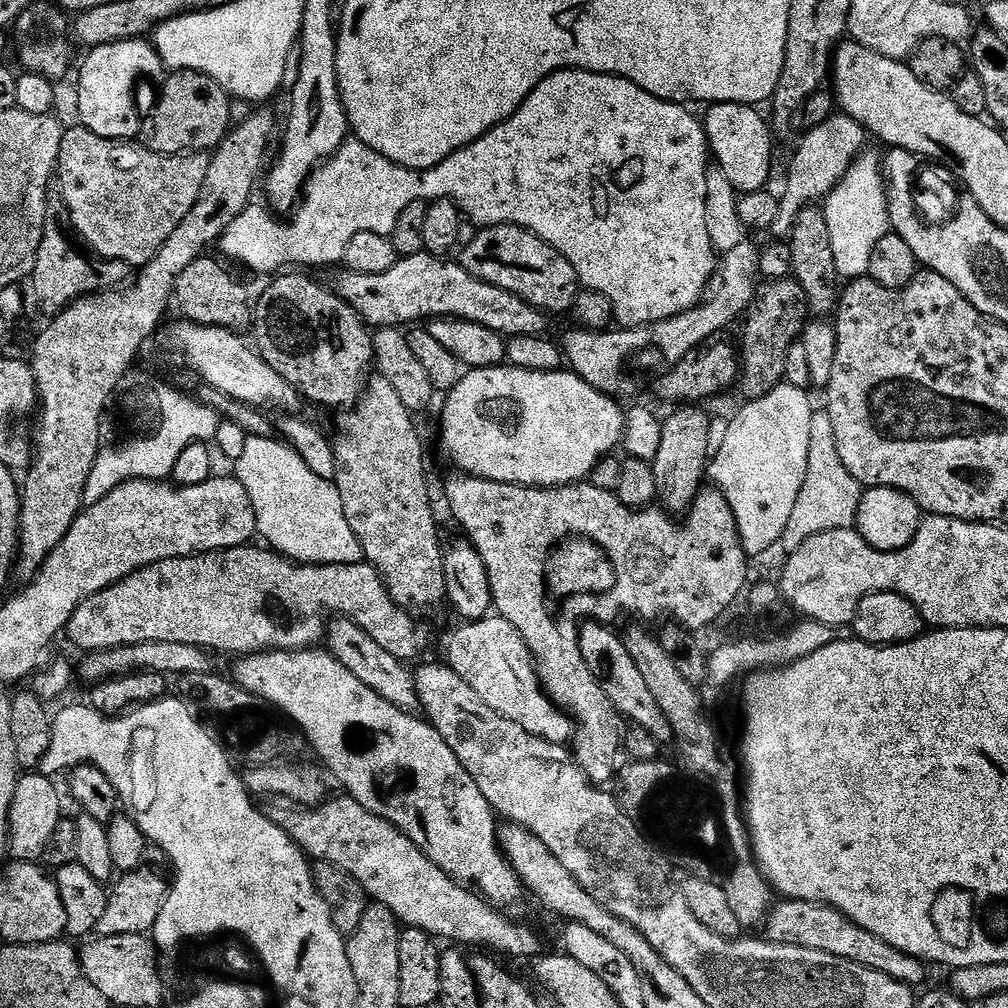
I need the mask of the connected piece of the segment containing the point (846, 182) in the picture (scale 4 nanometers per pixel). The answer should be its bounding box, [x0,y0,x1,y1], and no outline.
[823,150,890,281]

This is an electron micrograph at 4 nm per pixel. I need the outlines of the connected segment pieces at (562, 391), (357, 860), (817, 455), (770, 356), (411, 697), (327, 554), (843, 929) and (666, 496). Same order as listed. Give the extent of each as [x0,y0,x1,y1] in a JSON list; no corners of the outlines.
[[440,366,625,488],[274,794,541,958],[779,410,862,554],[738,278,810,401],[326,616,420,713],[234,436,364,564],[762,899,925,986],[650,406,712,514]]

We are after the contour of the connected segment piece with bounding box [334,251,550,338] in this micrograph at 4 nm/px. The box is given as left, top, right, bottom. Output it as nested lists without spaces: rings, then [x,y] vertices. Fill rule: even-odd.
[[[419,252],[413,256],[402,256],[397,259],[390,270],[383,274],[358,274],[357,272],[341,271],[340,281],[334,284],[334,290],[349,306],[373,329],[400,328],[412,326],[417,322],[427,322],[447,318],[449,320],[465,320],[478,326],[486,326],[486,330],[494,330],[505,338],[523,338],[526,336],[543,337],[548,328],[549,313],[535,308],[530,302],[518,298],[510,290],[502,290],[502,286],[494,286],[490,282],[482,282],[470,274],[455,259],[433,256],[431,252]]]

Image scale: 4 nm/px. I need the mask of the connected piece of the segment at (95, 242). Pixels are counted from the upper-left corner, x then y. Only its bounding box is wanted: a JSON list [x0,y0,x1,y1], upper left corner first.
[58,127,209,266]

